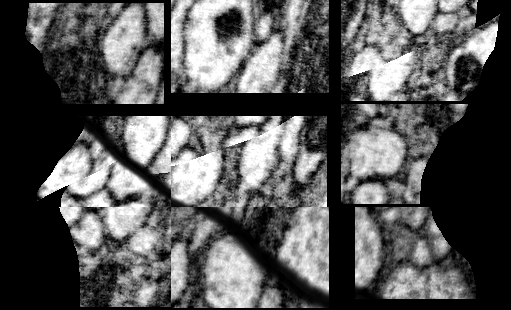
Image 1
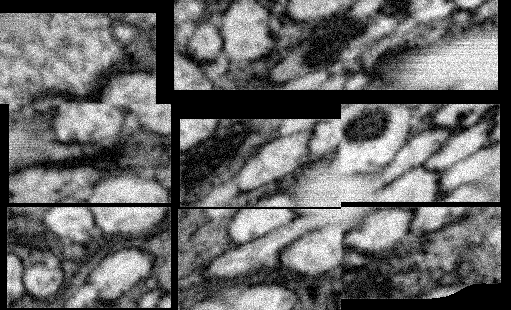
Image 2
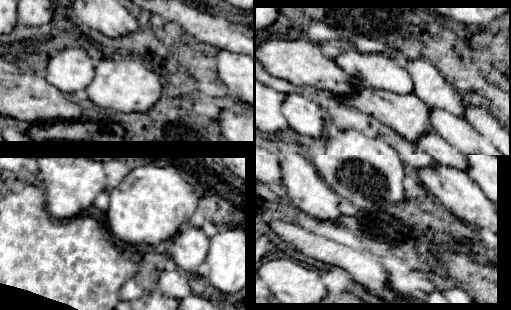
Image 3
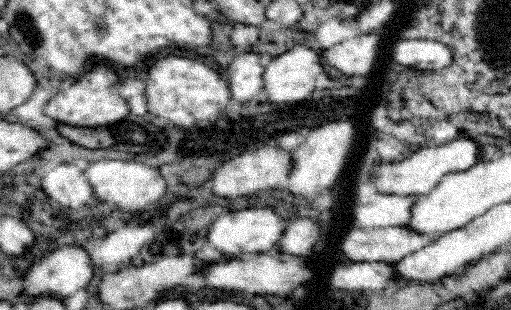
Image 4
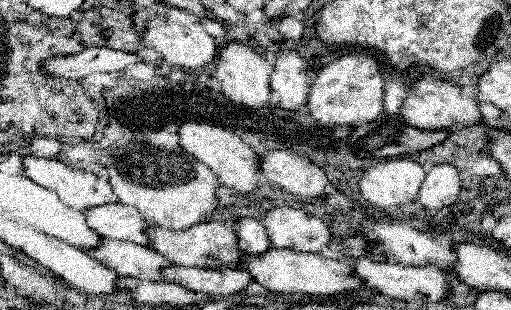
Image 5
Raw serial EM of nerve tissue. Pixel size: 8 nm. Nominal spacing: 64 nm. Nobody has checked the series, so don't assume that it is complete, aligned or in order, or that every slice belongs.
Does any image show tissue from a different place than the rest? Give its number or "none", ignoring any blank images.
none

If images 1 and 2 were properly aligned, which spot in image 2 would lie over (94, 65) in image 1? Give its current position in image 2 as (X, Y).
(373, 258)

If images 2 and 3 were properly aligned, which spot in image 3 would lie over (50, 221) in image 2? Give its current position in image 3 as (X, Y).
(47, 70)

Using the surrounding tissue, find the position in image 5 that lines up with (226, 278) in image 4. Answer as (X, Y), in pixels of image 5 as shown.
(307, 276)

